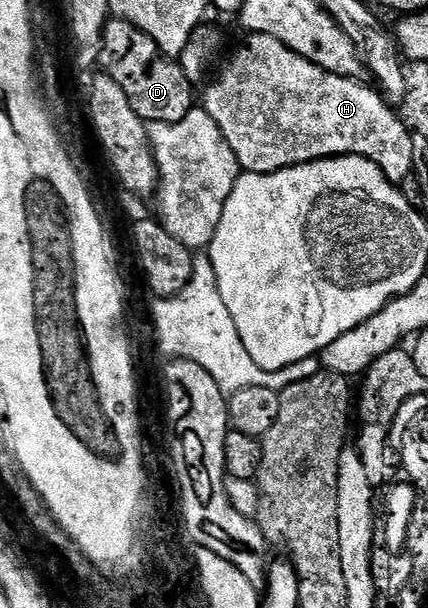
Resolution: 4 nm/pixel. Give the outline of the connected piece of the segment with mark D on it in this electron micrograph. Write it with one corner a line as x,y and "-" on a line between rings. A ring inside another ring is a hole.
113,18
106,22
105,30
101,33
99,66
104,73
111,76
111,80
115,80
115,84
119,84
119,88
123,88
123,92
127,92
127,100
131,100
131,108
135,108
137,115
145,119
146,123
178,122
183,120
183,116
187,116
189,110
194,109
193,90
195,90
195,86
189,81
185,71
176,61
170,60
162,54
161,49
155,44
155,40
151,40
151,36
147,36
147,32
135,28
135,24
131,24
127,20

